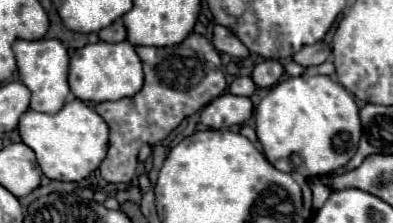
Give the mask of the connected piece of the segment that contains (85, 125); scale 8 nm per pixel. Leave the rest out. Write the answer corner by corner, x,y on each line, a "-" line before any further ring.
73,100
65,104
57,114
41,114
27,110
19,120
19,134
27,144
49,180
79,182
95,172
107,154
107,124
85,102

